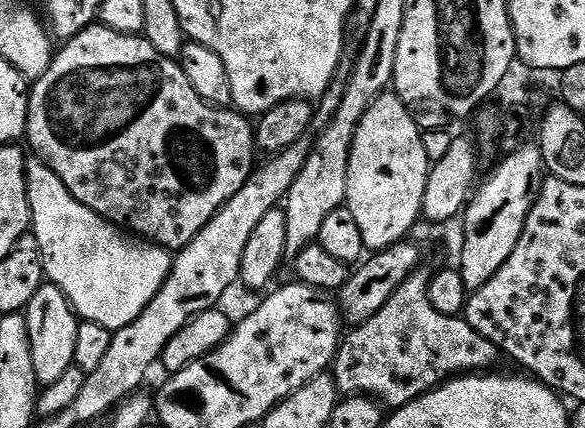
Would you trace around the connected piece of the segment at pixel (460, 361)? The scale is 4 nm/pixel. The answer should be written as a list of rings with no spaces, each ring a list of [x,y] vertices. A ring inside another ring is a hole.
[[[420,267],[409,275],[409,279],[405,279],[405,283],[401,283],[401,287],[397,287],[397,291],[393,291],[393,295],[389,299],[389,303],[385,303],[385,307],[381,307],[381,311],[377,311],[377,315],[373,315],[373,319],[369,319],[365,323],[354,326],[350,330],[351,334],[344,336],[339,342],[339,350],[335,353],[333,362],[333,376],[335,385],[339,388],[340,394],[343,395],[362,395],[374,399],[380,406],[388,407],[392,410],[399,409],[402,405],[408,405],[410,401],[415,401],[418,397],[423,397],[433,389],[439,388],[444,381],[449,381],[464,375],[479,375],[484,371],[491,371],[498,361],[501,361],[501,354],[497,346],[489,343],[489,339],[485,339],[485,335],[477,335],[477,331],[473,331],[473,327],[469,327],[469,323],[462,316],[450,317],[449,315],[441,315],[441,311],[437,311],[437,307],[433,307],[433,303],[429,303],[429,283],[431,282],[431,273],[426,268]]]

